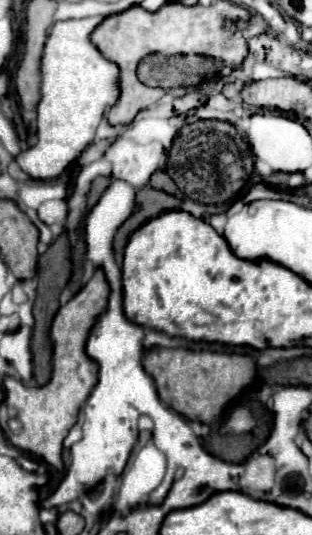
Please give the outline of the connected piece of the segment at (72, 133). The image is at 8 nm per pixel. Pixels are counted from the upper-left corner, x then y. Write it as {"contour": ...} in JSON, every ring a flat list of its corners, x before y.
{"contour":[[100,16,56,22,41,60,41,98,37,106,37,136,34,148,16,156,18,166,34,180,60,176,70,162,92,142,104,110,118,100,118,66,106,60,90,42]]}

